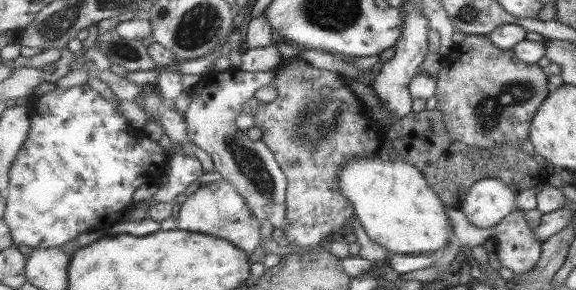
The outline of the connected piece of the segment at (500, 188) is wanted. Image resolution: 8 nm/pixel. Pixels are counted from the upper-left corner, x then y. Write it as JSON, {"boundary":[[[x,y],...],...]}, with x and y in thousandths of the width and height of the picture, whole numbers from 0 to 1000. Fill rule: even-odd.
{"boundary":[[[845,614],[814,655],[800,717],[828,779],[845,790],[872,769],[898,710],[899,662],[875,624]]]}

